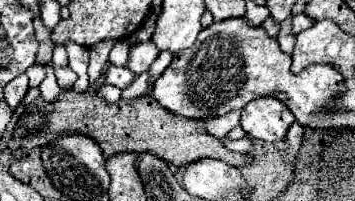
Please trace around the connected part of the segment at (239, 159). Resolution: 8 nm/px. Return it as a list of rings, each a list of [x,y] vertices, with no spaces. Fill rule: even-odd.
[[[29,88],[25,98],[25,138],[21,138],[21,148],[45,146],[57,136],[81,132],[97,140],[105,158],[117,152],[151,152],[153,156],[159,156],[167,164],[173,164],[181,170],[203,158],[217,158],[235,168],[243,168],[253,162],[253,156],[249,154],[227,150],[219,138],[205,130],[203,120],[185,120],[183,116],[173,116],[171,112],[165,112],[165,108],[161,108],[151,94],[133,100],[121,98],[119,102],[111,104],[99,92],[75,92],[73,88],[63,88],[55,102],[45,102],[41,94],[37,94],[37,88]],[[37,120],[43,120],[43,128],[33,132],[33,122],[37,124]]]

